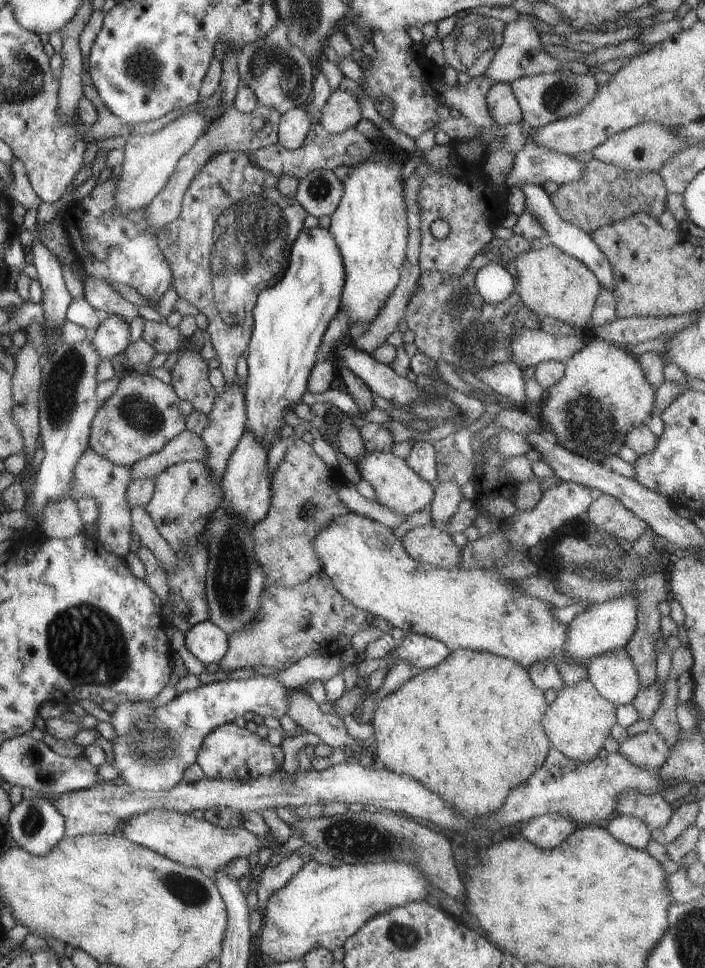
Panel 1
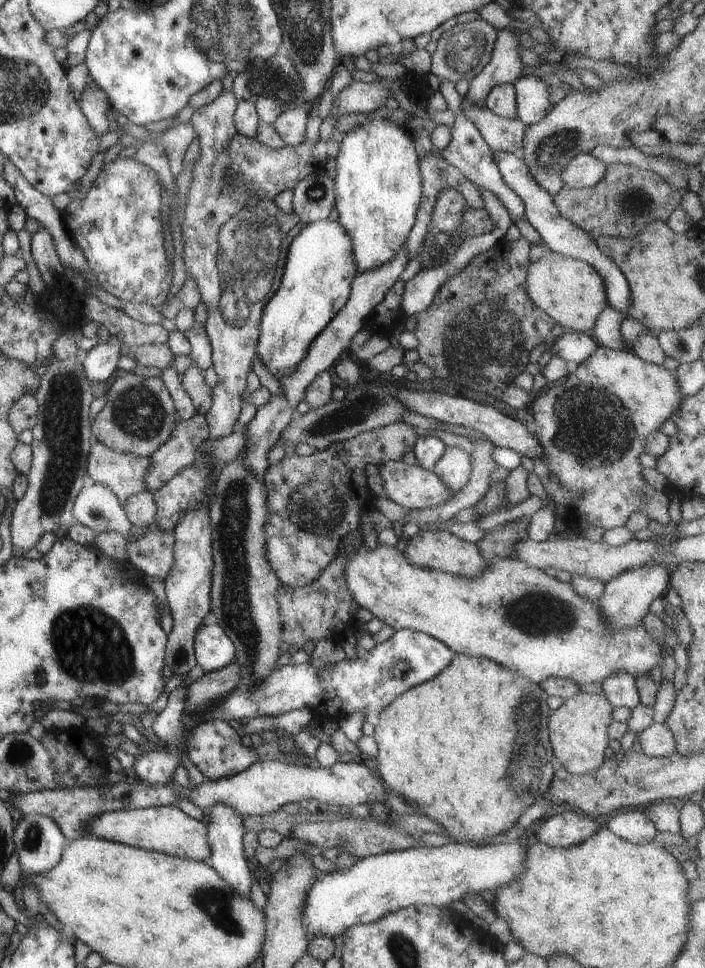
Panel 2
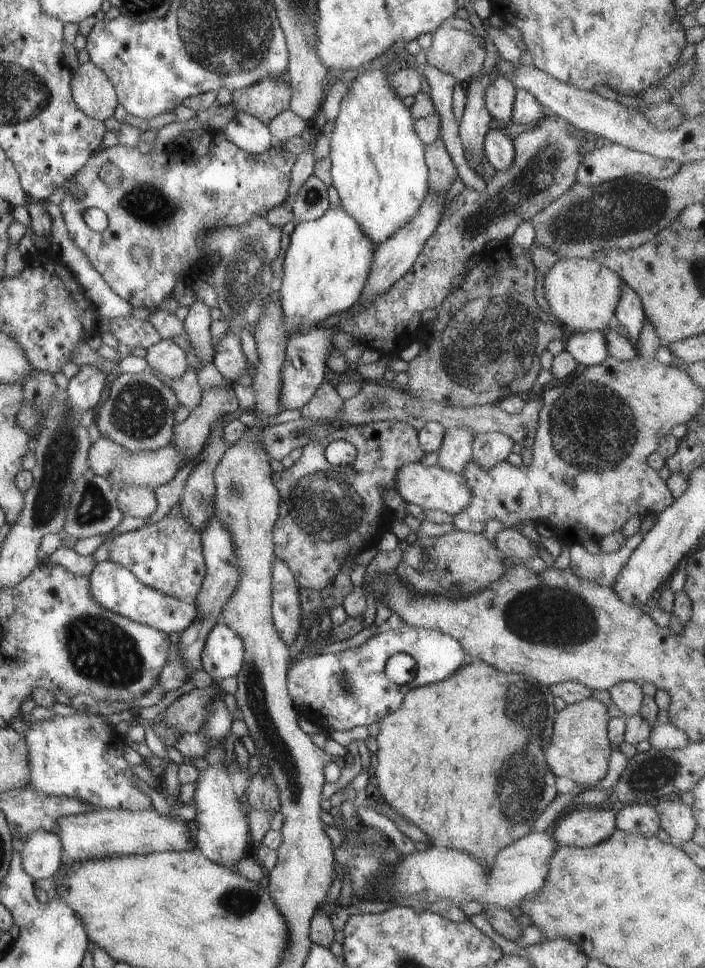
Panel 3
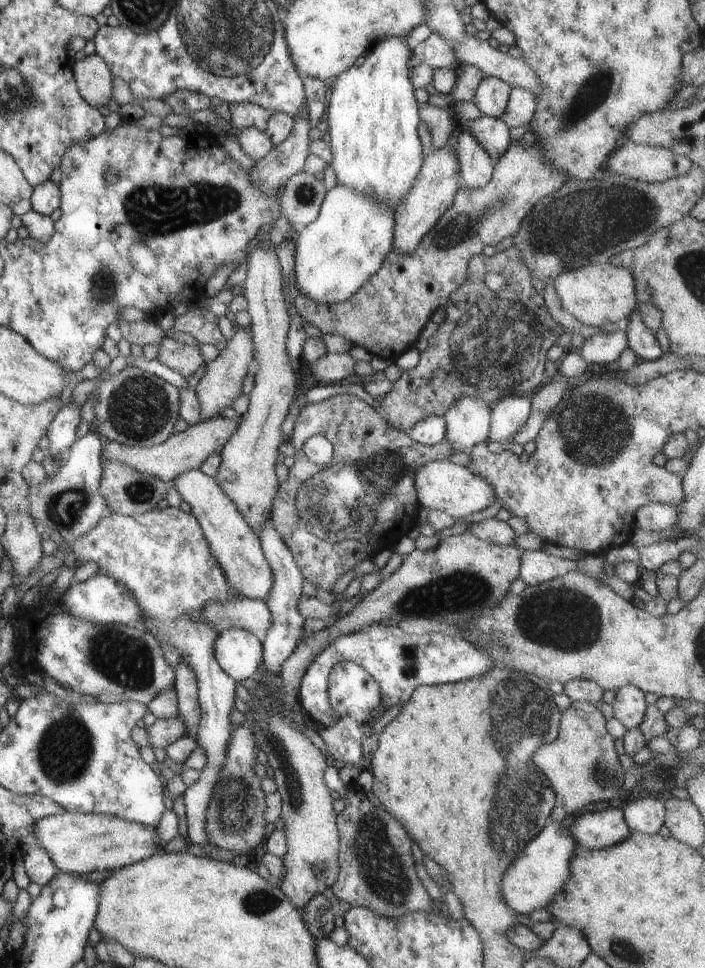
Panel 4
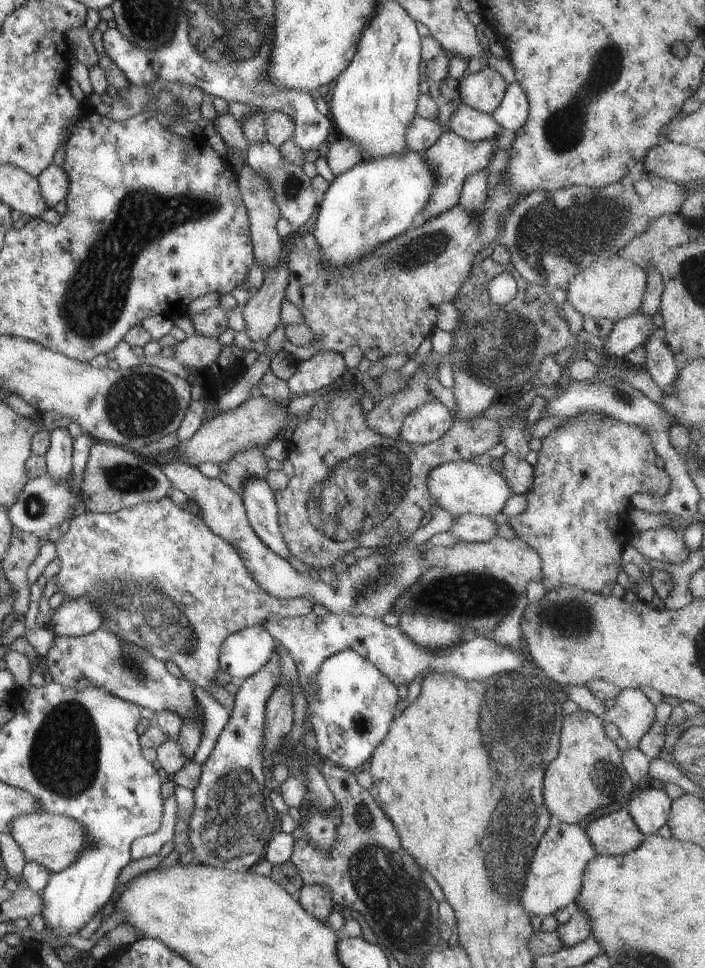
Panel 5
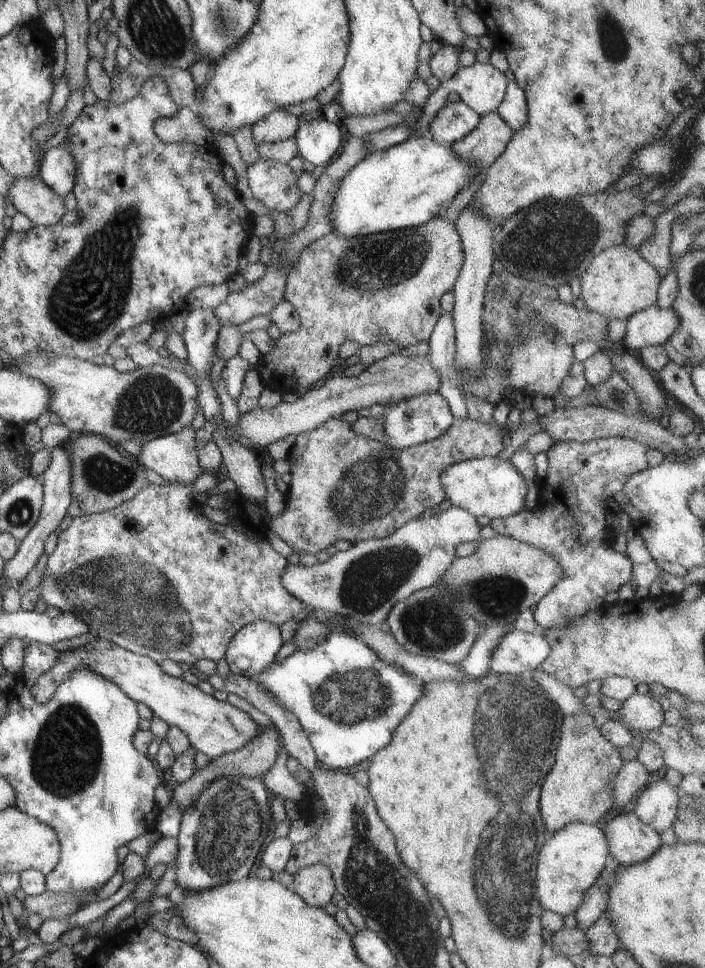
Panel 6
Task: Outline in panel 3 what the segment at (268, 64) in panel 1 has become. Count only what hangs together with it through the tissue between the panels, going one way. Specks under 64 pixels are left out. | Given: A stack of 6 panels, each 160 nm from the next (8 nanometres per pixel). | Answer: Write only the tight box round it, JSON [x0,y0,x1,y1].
[231,75,291,125]

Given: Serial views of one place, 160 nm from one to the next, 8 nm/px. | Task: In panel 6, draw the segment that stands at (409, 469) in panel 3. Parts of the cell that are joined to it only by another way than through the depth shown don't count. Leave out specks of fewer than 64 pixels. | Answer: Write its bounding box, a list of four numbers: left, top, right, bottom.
[439,457,526,518]

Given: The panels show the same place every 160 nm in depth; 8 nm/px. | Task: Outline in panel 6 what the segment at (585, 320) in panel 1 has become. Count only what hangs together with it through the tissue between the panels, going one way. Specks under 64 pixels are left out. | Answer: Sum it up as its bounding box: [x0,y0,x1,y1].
[578,244,661,320]

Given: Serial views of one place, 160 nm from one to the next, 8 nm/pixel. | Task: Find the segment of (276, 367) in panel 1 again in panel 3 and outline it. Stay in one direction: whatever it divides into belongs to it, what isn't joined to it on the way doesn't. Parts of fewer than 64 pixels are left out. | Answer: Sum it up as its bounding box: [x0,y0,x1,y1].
[276,204,376,336]

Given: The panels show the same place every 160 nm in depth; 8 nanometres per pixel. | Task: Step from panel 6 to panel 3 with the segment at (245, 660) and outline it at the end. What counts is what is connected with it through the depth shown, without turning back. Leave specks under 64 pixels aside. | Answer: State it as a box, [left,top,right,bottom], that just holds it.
[201,622,243,683]

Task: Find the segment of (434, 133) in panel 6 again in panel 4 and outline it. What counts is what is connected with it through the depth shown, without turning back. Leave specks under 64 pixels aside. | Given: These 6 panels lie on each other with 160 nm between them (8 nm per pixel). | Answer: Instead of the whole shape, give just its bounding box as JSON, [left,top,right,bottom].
[458,116,510,161]

